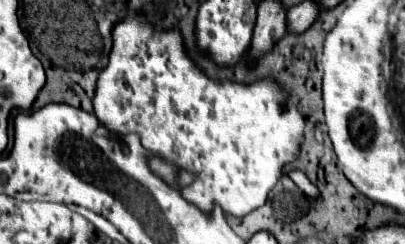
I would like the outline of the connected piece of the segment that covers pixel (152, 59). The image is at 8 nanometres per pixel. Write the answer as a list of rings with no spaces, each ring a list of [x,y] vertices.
[[[132,16],[116,24],[112,38],[114,48],[110,52],[110,62],[106,70],[100,74],[94,96],[94,114],[102,122],[98,134],[110,130],[122,136],[138,134],[142,146],[148,152],[158,154],[158,158],[152,158],[150,168],[156,174],[160,174],[160,178],[164,178],[168,184],[176,182],[178,168],[192,172],[194,182],[186,186],[182,194],[192,204],[196,202],[196,206],[204,212],[210,212],[214,202],[218,202],[226,214],[242,218],[254,208],[262,206],[268,198],[268,192],[278,182],[282,166],[292,162],[300,152],[304,118],[298,112],[296,100],[290,94],[286,94],[282,86],[276,84],[272,78],[262,78],[248,86],[236,82],[218,84],[210,80],[186,56],[178,30],[152,32],[144,16]]]

